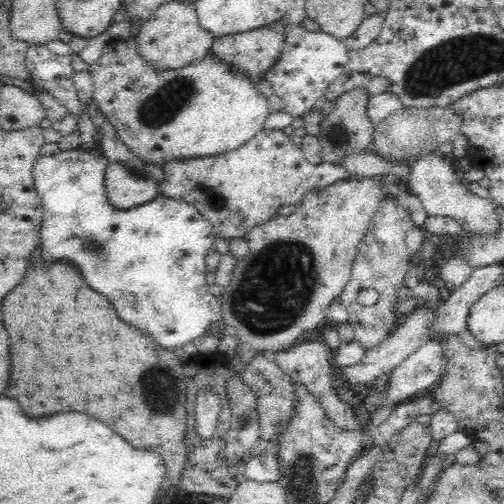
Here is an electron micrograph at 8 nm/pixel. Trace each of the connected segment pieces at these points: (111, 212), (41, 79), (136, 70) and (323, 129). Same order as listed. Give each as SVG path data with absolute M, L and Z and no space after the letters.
M81 148L68 151L58 150L56 153L50 155L37 156L36 162L34 162L34 166L32 166L32 178L34 179L34 188L41 200L42 211L44 211L39 236L39 247L41 248L42 258L44 258L44 262L70 262L70 264L74 264L74 266L80 270L82 278L88 282L88 286L90 286L92 290L104 294L104 296L112 302L112 306L114 306L114 310L116 310L116 316L118 316L122 322L132 324L134 328L142 330L142 332L152 338L154 342L158 342L161 347L176 350L184 346L187 342L192 342L199 336L204 337L210 325L215 325L223 321L221 303L218 297L208 291L208 271L206 270L206 263L204 261L206 254L208 254L210 250L214 250L212 244L214 244L216 236L212 223L204 218L200 211L196 210L194 206L188 205L188 203L184 203L181 200L176 200L175 198L168 198L162 194L156 196L151 202L146 202L129 210L118 210L112 207L112 204L108 202L104 186L104 171L109 164L109 160L103 154L95 156L85 152L85 150Z
M31 44L25 62L32 83L42 87L78 119L82 108L73 84L75 71L70 64L70 55L56 55L44 44Z
M130 18L131 24L131 36L126 40L121 40L115 45L107 44L103 49L102 53L96 62L90 63L88 71L94 81L94 101L96 101L96 107L98 111L102 113L102 117L106 117L107 121L116 128L118 133L118 139L124 143L128 149L136 155L142 162L149 162L156 166L162 167L162 164L166 162L168 158L200 158L200 156L216 156L216 154L226 154L232 150L237 150L244 146L246 142L249 142L258 132L263 130L264 120L269 116L269 109L267 99L263 98L262 95L257 91L257 88L250 83L250 79L244 75L244 72L234 71L230 69L225 62L214 58L213 54L204 56L202 60L194 62L194 64L186 66L184 69L180 68L177 70L168 71L156 71L152 69L150 65L138 54L137 44L135 41L137 32L141 27L142 21L136 18Z
M362 89L346 92L334 100L335 108L320 123L320 132L317 135L324 162L342 165L344 156L371 148L375 124L368 118L368 100L370 100L368 93L364 93Z

